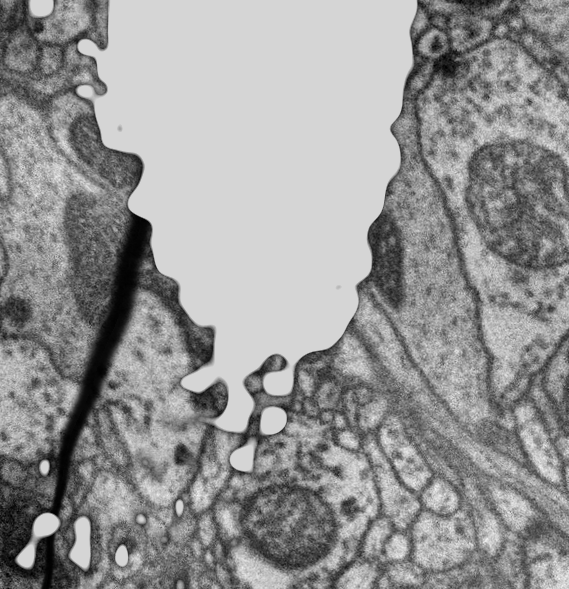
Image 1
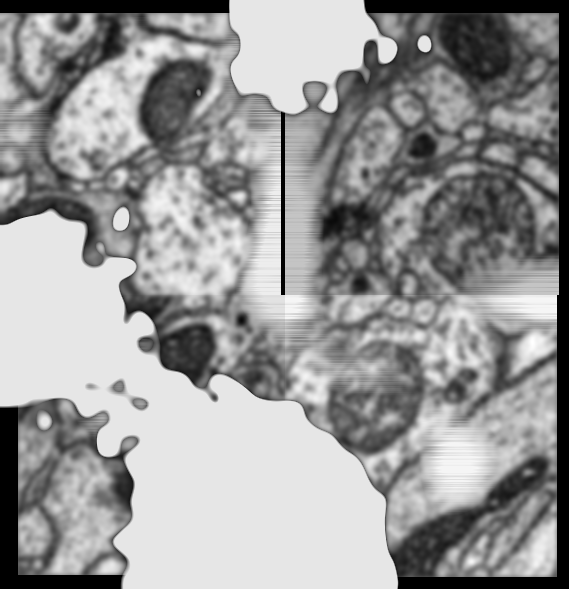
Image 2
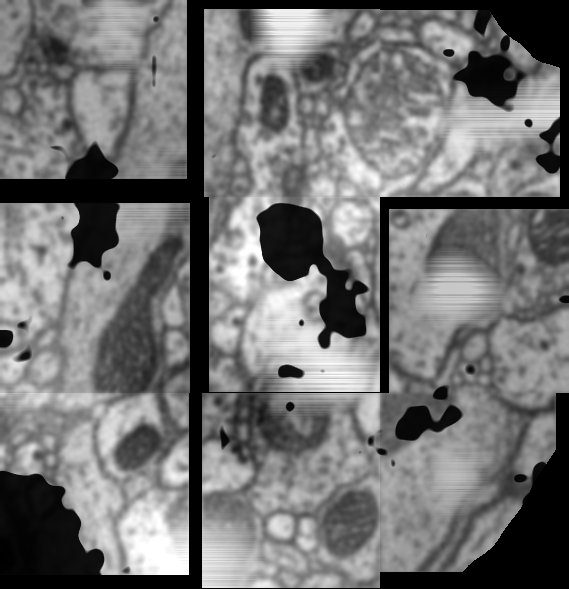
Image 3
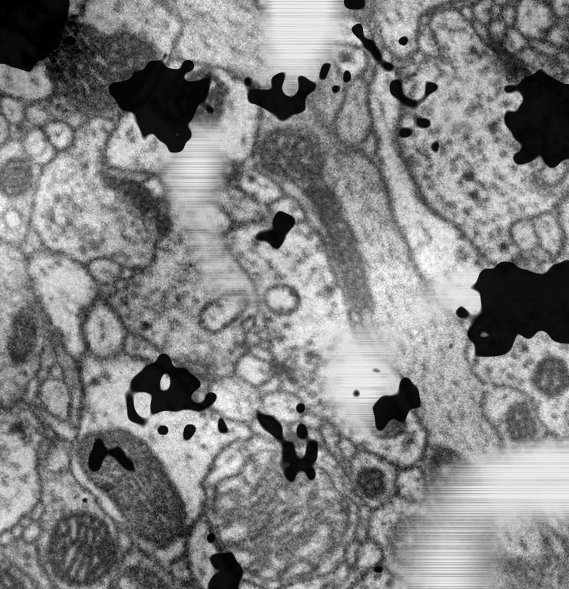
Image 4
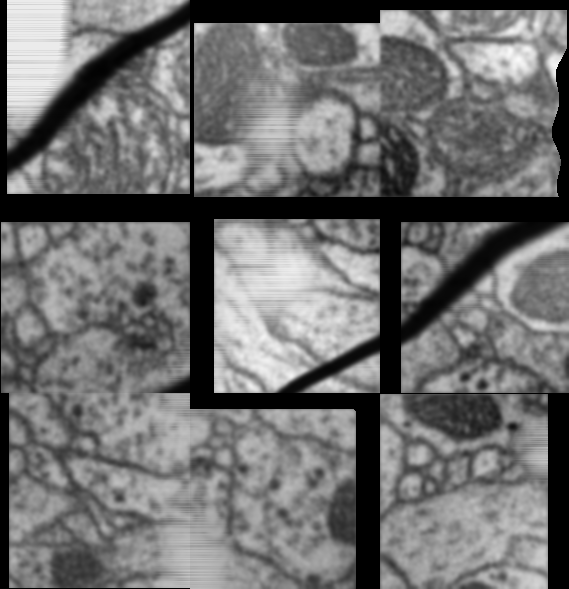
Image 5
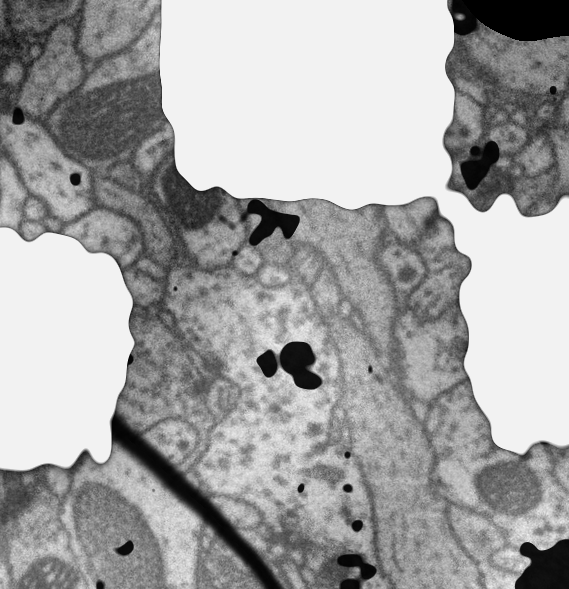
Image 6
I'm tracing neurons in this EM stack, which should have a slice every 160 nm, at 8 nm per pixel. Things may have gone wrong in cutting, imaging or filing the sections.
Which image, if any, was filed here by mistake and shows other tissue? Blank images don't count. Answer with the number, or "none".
none

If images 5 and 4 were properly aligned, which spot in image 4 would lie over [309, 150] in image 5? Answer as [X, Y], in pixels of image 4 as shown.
[108, 161]

